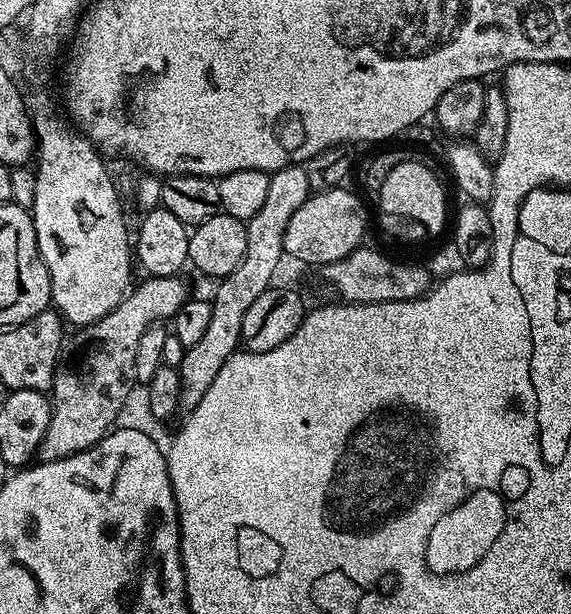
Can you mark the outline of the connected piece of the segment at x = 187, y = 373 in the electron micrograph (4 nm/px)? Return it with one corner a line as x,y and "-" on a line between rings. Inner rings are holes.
289,164
281,170
273,170
270,174
270,188
266,192
266,200
257,214
246,223
246,256
242,256
242,264
234,268
227,276
219,279
216,295
211,295
212,311
210,325
198,344
187,347
182,362
178,367
180,376
180,404
183,411
190,411
205,396
207,389
214,384
219,369
232,354
241,349
242,319
246,312
273,285
276,269
280,266
280,258
285,257
284,237
286,224
290,224
290,216
306,204
314,191
310,186
305,167
300,164

